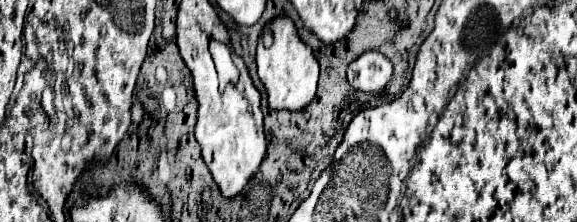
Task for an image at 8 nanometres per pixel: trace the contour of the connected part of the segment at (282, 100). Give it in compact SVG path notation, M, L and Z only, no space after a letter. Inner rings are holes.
M278 18L262 30L256 50L256 66L258 78L268 94L268 106L272 110L300 112L314 100L318 86L318 60L314 52L298 38L292 20ZM266 32L270 32L270 44L266 44Z

